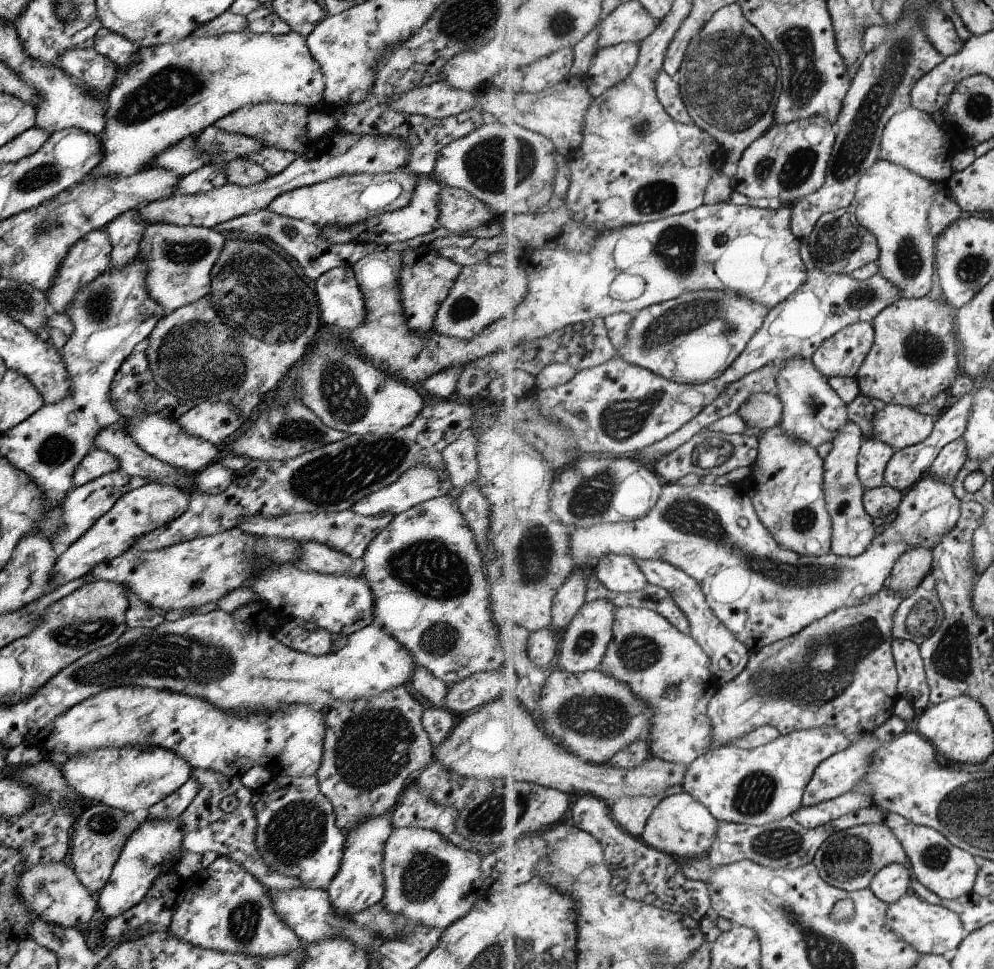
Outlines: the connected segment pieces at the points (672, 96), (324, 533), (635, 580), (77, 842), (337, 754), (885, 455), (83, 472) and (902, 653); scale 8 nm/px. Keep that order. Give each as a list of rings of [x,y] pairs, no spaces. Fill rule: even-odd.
[[[661,70],[659,76],[657,76],[655,90],[657,90],[658,100],[661,105],[676,122],[694,123],[683,102],[683,98],[681,98],[680,86],[676,78],[671,77],[665,70]]]
[[[350,509],[331,514],[325,512],[290,513],[274,518],[263,518],[263,516],[249,516],[237,524],[237,528],[243,534],[251,534],[255,537],[281,538],[295,542],[309,542],[315,540],[320,544],[328,545],[330,548],[343,552],[352,561],[362,558],[366,552],[369,542],[391,522],[394,518],[390,513],[380,513],[376,516],[362,516],[353,513]]]
[[[611,554],[602,558],[593,568],[594,577],[605,584],[605,588],[619,593],[637,593],[649,586],[649,580],[633,556]]]
[[[98,803],[77,811],[70,835],[68,864],[75,872],[79,883],[92,896],[95,896],[107,883],[112,867],[121,853],[121,848],[133,830],[137,830],[137,822],[133,814],[123,812],[123,810]]]
[[[397,686],[393,690],[369,698],[357,698],[351,702],[333,702],[331,706],[321,709],[325,734],[323,734],[320,764],[314,776],[319,792],[329,800],[329,805],[333,808],[335,823],[339,830],[347,832],[359,826],[359,822],[365,822],[367,818],[389,815],[408,780],[427,768],[433,760],[433,746],[430,745],[421,725],[424,709],[404,686]]]
[[[865,440],[858,462],[858,475],[865,490],[885,485],[885,472],[897,450],[881,440]]]
[[[91,449],[88,454],[85,454],[84,458],[81,458],[77,468],[73,470],[69,491],[95,480],[95,478],[109,474],[113,470],[119,470],[117,458],[113,458],[109,452]]]
[[[896,638],[893,642],[893,653],[897,669],[900,674],[900,684],[898,686],[898,698],[905,699],[914,708],[916,714],[923,714],[930,704],[930,687],[924,661],[921,655],[920,646],[908,639]]]

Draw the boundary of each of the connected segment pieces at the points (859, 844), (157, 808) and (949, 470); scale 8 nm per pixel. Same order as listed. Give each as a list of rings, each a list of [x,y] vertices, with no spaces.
[[[885,820],[837,832],[824,843],[824,846],[821,846],[814,859],[814,864],[825,882],[848,892],[869,888],[873,878],[887,866],[903,864],[909,870],[912,869],[911,860],[909,860],[903,842],[893,830],[889,829]]]
[[[190,777],[176,792],[169,794],[147,810],[146,820],[178,819],[179,814],[193,801],[199,790],[197,782]]]
[[[963,438],[951,442],[931,466],[930,475],[954,485],[957,476],[969,461],[969,446]]]

